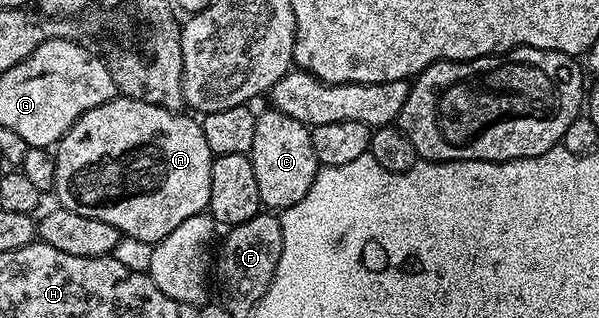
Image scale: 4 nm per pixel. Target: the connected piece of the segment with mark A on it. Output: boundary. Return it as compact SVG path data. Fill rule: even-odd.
M120 95L99 107L91 107L55 146L55 179L51 193L57 196L56 204L75 211L75 215L111 223L122 237L139 239L152 246L167 239L167 235L171 235L179 223L191 219L191 215L206 212L211 199L211 167L215 154L207 147L200 120L183 114Z

